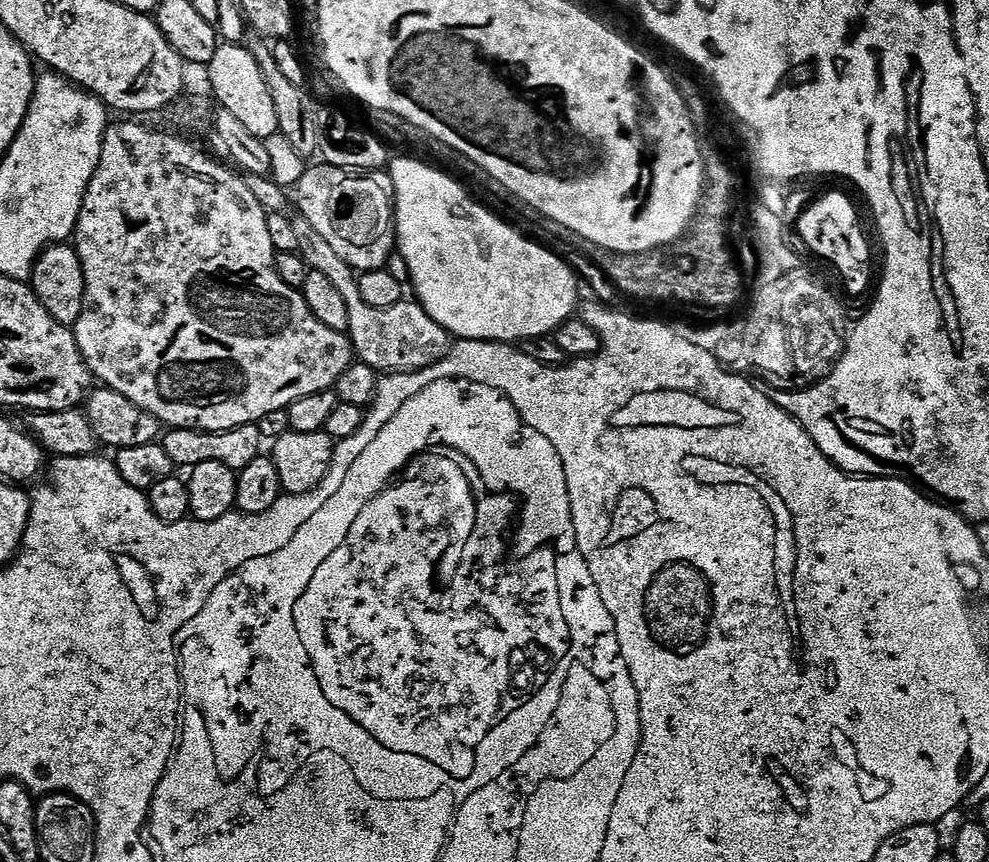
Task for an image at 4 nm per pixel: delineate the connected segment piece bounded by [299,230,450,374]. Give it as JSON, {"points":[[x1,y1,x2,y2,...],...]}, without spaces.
{"points":[[311,231,300,232,299,255,303,256,305,264,314,272,326,274,338,294,342,294,342,302,346,302,348,311,348,326,346,335,352,342,355,359,361,364,375,368,380,374,395,374,397,372,416,372,419,368,427,368,437,360,443,360,450,351,450,337,424,307,418,302,401,302,389,308,366,306,358,294,357,277,354,269,342,258,338,258,330,246]]}

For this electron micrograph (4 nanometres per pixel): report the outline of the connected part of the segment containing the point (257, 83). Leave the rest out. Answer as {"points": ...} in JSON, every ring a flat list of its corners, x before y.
{"points":[[224,42,219,45,213,60,206,66,208,84,212,87,208,88,215,103,223,111,234,114,234,118,238,118,238,122,242,122,242,126,246,126,250,134,267,142,269,138,279,133,278,110,274,110,274,98,270,94,270,86,266,82,264,71,260,69,257,53,254,54,244,47,243,43]]}

